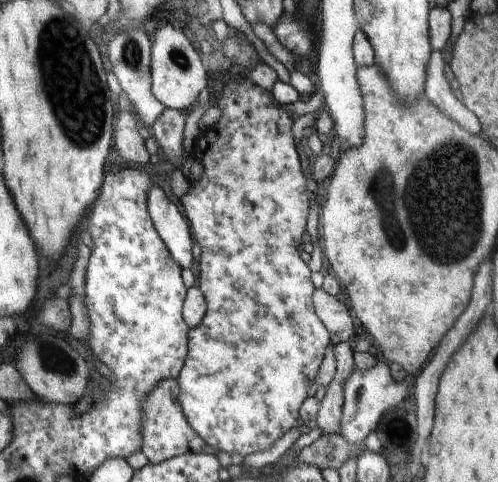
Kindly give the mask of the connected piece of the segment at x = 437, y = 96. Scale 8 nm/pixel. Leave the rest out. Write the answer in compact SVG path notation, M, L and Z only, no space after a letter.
M433 50L426 68L424 93L428 102L436 106L446 118L454 120L458 126L468 130L470 134L480 134L482 127L476 115L459 101L444 78L444 57L440 50Z

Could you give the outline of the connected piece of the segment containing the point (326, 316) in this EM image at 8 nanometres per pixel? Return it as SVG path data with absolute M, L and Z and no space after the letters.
M321 287L315 292L316 314L320 322L331 331L332 342L337 345L349 341L354 334L352 316L344 303Z

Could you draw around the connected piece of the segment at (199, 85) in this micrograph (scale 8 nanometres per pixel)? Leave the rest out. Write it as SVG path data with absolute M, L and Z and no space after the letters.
M172 25L160 26L154 34L152 45L152 90L154 95L168 109L186 111L188 106L198 98L202 88L208 84L208 74L200 62L198 52L192 42L184 36L184 32L176 30Z

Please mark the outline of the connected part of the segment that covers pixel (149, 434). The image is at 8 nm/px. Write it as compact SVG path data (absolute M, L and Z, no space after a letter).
M160 380L148 394L147 400L143 401L141 435L144 446L140 446L140 451L151 464L159 464L184 454L199 454L206 445L184 415L179 402L177 380Z

